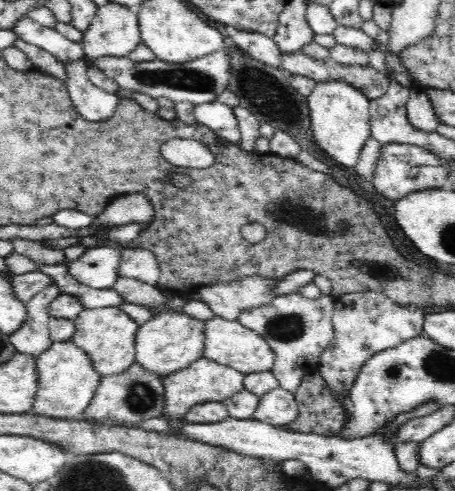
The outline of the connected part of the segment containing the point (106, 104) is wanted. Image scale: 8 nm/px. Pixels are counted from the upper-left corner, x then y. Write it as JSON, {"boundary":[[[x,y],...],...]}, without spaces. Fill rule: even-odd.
{"boundary":[[[84,58],[67,62],[65,70],[70,99],[86,120],[100,122],[116,114],[119,97],[98,88],[88,80]]]}

